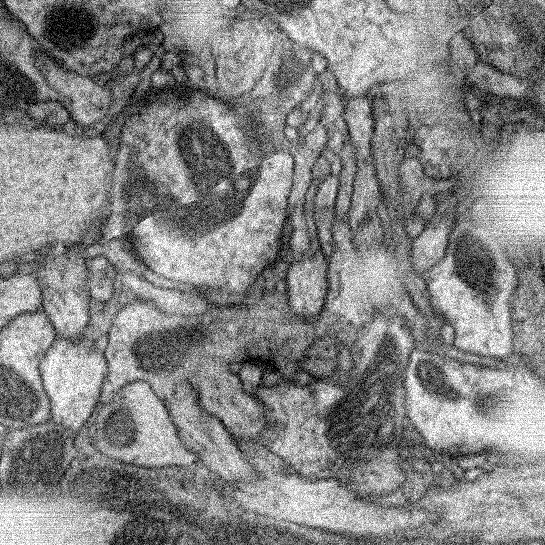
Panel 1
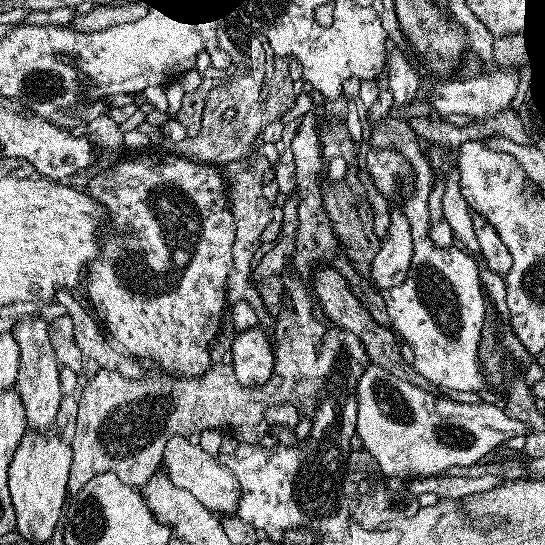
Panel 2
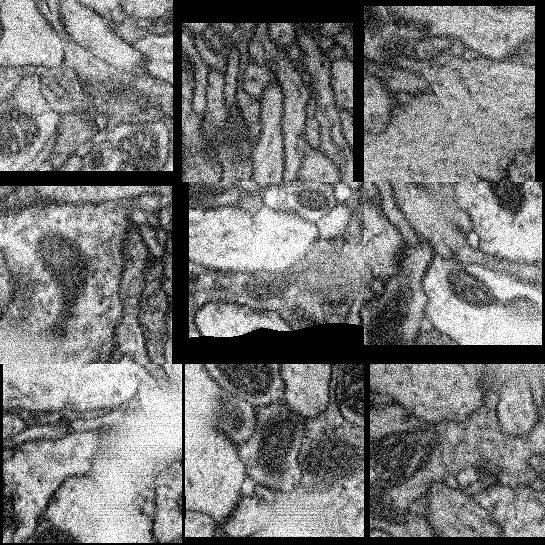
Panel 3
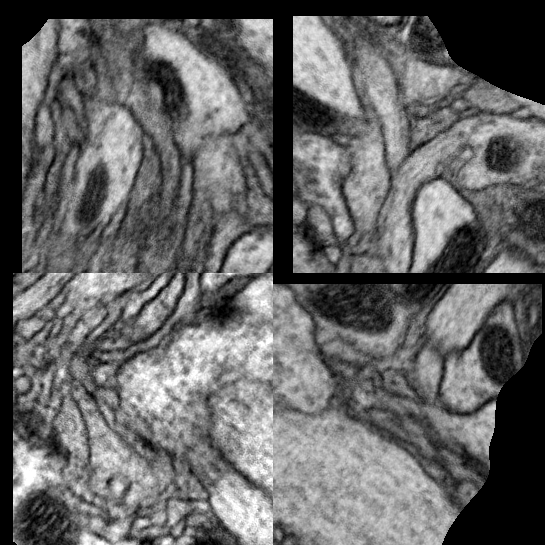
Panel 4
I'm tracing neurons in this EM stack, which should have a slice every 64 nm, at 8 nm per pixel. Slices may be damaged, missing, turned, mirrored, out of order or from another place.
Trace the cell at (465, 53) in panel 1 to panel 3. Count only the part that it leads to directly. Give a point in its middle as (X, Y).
(282, 30)

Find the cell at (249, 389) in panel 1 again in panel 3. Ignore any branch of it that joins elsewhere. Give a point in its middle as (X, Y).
(469, 475)

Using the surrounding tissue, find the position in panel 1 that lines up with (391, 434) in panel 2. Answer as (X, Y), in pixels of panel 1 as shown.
(437, 412)

